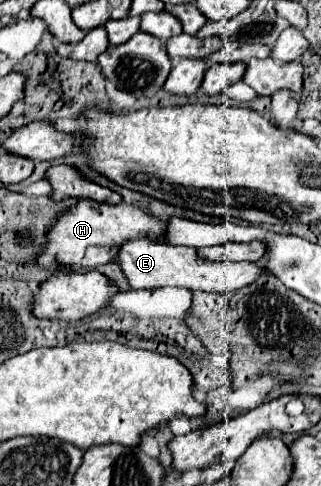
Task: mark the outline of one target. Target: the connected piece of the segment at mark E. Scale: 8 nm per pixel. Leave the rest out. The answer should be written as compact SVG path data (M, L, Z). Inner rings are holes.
M148 239L126 241L120 245L116 263L120 265L124 277L128 279L130 289L156 289L156 287L186 287L200 289L212 293L236 291L244 285L250 285L258 275L260 267L256 263L214 263L196 257L196 249L192 247L176 247L176 245L160 245Z

